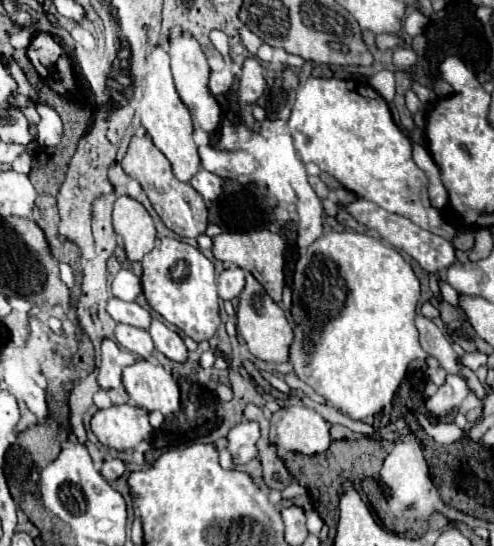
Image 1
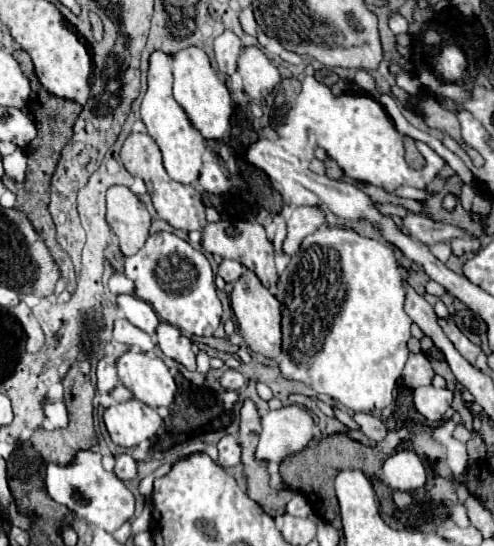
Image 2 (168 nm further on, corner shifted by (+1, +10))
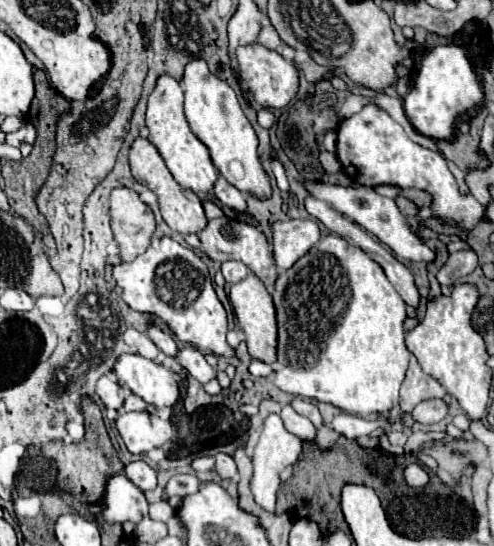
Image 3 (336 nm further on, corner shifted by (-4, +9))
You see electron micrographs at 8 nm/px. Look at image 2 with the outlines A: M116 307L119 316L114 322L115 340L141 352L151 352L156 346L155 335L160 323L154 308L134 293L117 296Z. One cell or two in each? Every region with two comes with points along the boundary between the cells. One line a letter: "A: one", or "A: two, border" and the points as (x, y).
A: two, border (119, 316), (123, 316), (154, 337)

